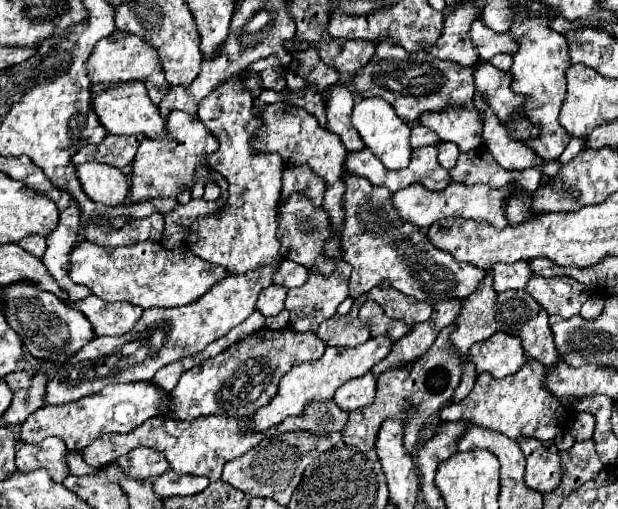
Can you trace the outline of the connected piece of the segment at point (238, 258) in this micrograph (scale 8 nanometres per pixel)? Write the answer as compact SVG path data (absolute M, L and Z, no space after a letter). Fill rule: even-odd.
M238 79L224 83L198 105L198 119L218 139L220 149L210 157L210 169L226 177L230 183L230 203L222 217L198 217L190 225L188 247L190 251L212 263L226 267L228 273L246 273L266 265L280 263L278 231L278 201L282 191L282 159L278 155L252 153L248 141L260 127L258 117L252 115L252 95L238 87ZM236 175L236 177L234 177Z

